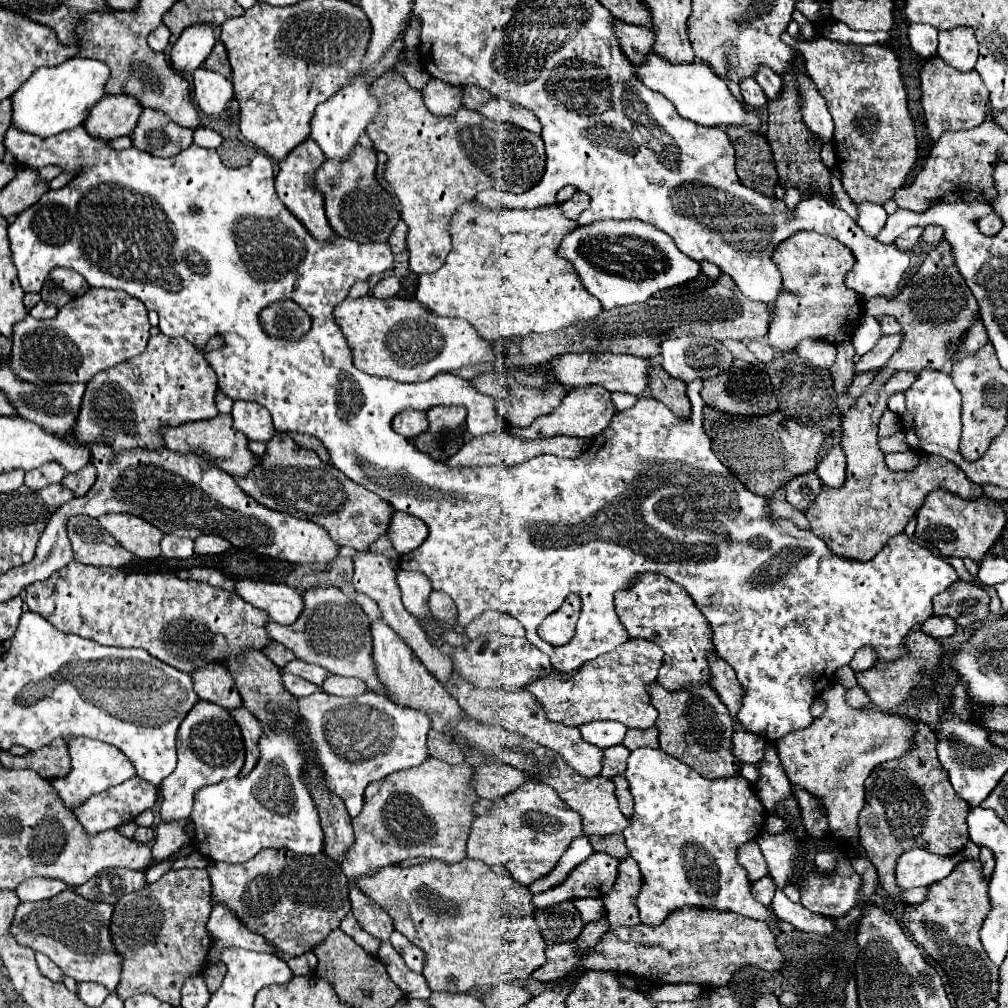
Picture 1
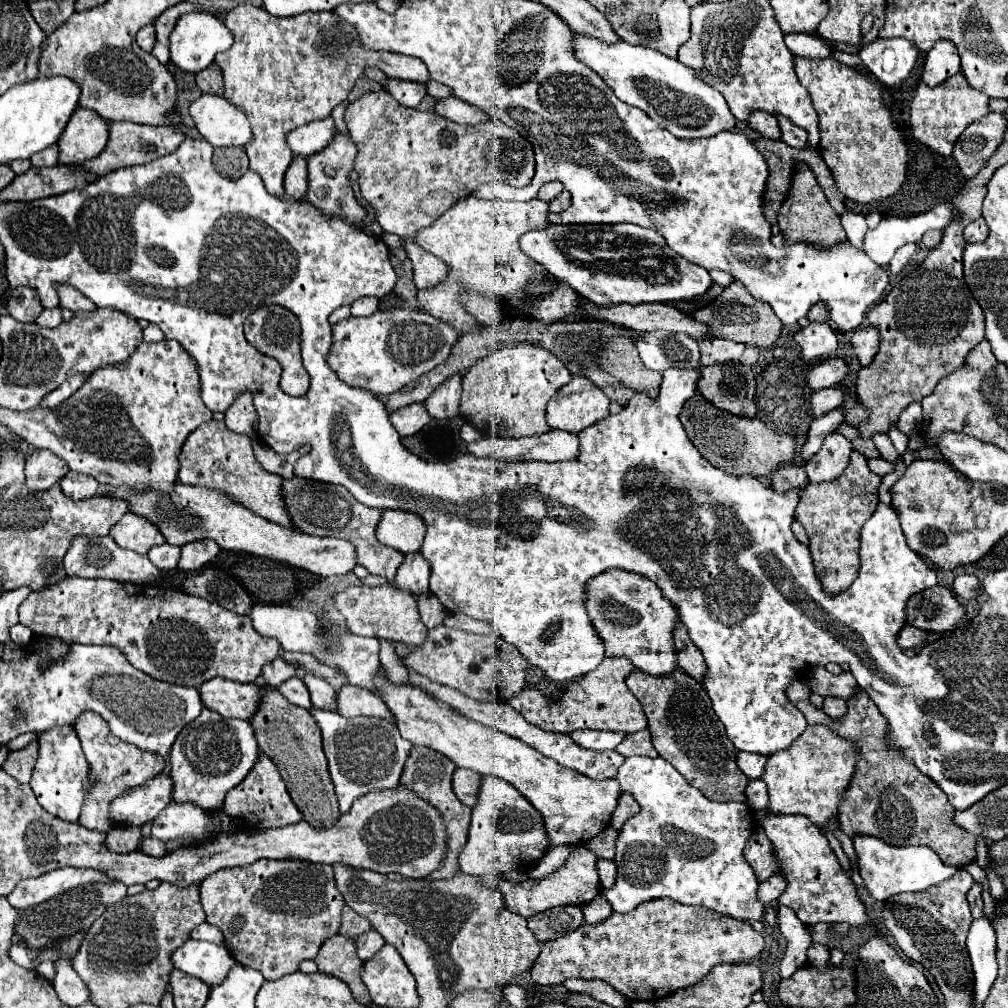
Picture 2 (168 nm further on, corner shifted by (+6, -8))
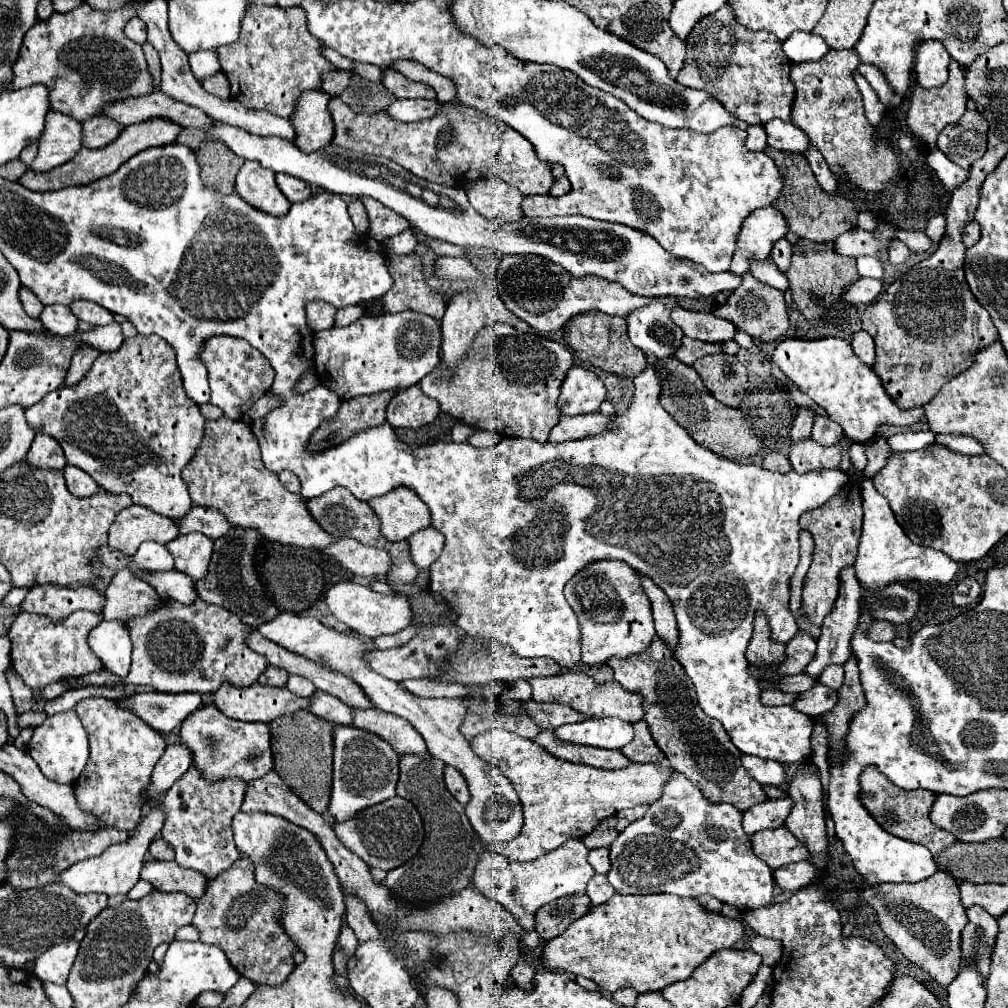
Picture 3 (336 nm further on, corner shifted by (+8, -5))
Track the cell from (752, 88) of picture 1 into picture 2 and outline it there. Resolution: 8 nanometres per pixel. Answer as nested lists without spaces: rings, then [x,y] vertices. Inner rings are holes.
[[[753,112],[751,118],[747,120],[753,130],[765,138],[771,138],[771,140],[779,140],[781,138],[781,128],[779,128],[779,122],[775,116],[767,114],[767,112]]]

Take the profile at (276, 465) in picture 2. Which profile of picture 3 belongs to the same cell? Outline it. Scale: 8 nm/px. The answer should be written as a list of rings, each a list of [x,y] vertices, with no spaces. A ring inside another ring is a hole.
[[[281,471],[279,473],[279,481],[283,483],[283,487],[291,493],[299,493],[299,479],[291,473],[291,471]]]

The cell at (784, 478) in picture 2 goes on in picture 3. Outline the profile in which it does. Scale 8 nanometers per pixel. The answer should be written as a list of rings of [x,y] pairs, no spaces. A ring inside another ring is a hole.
[[[767,453],[765,459],[763,459],[763,467],[769,469],[769,471],[777,471],[777,473],[789,473],[793,471],[789,459],[781,453]]]

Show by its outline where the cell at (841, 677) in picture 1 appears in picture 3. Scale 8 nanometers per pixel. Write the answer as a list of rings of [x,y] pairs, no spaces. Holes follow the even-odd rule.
[[[839,665],[825,667],[823,673],[819,675],[819,681],[823,685],[827,685],[827,687],[833,687],[837,691],[841,687],[841,683],[843,683],[843,667],[839,667]]]

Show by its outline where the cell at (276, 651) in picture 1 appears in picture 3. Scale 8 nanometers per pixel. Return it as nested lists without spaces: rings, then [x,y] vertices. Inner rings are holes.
[[[269,665],[263,673],[261,673],[261,677],[259,677],[259,683],[261,685],[273,685],[273,687],[283,687],[285,683],[287,683],[287,671],[285,669],[281,669],[281,667],[273,667],[273,665]]]

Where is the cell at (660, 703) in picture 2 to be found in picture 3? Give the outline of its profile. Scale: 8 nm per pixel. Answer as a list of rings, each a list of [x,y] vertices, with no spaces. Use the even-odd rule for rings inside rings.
[[[659,637],[647,653],[627,659],[611,657],[609,665],[615,671],[615,681],[619,681],[623,689],[643,695],[643,721],[647,721],[651,737],[669,759],[669,767],[683,773],[693,785],[697,785],[707,801],[731,803],[739,811],[747,811],[749,807],[765,801],[761,785],[743,769],[739,749],[731,745],[723,725],[703,713],[697,703],[693,683],[679,661],[675,661],[673,651],[667,649]]]

